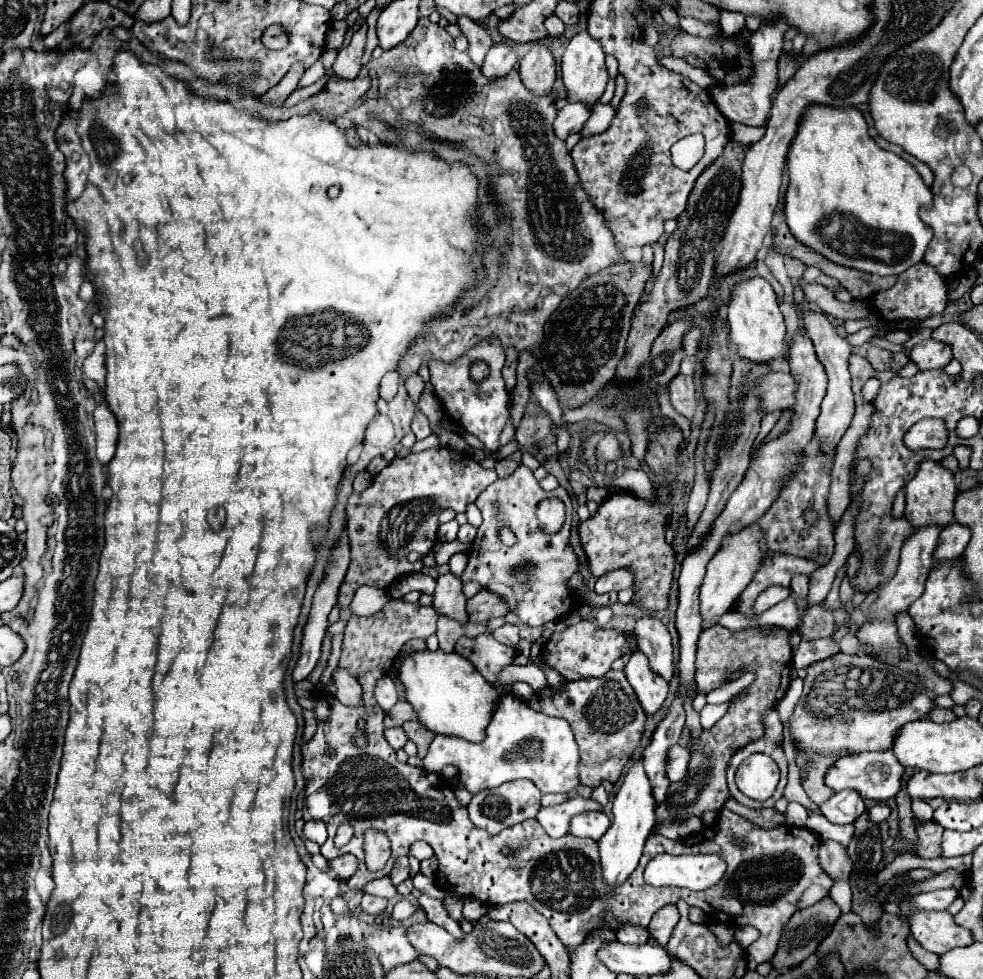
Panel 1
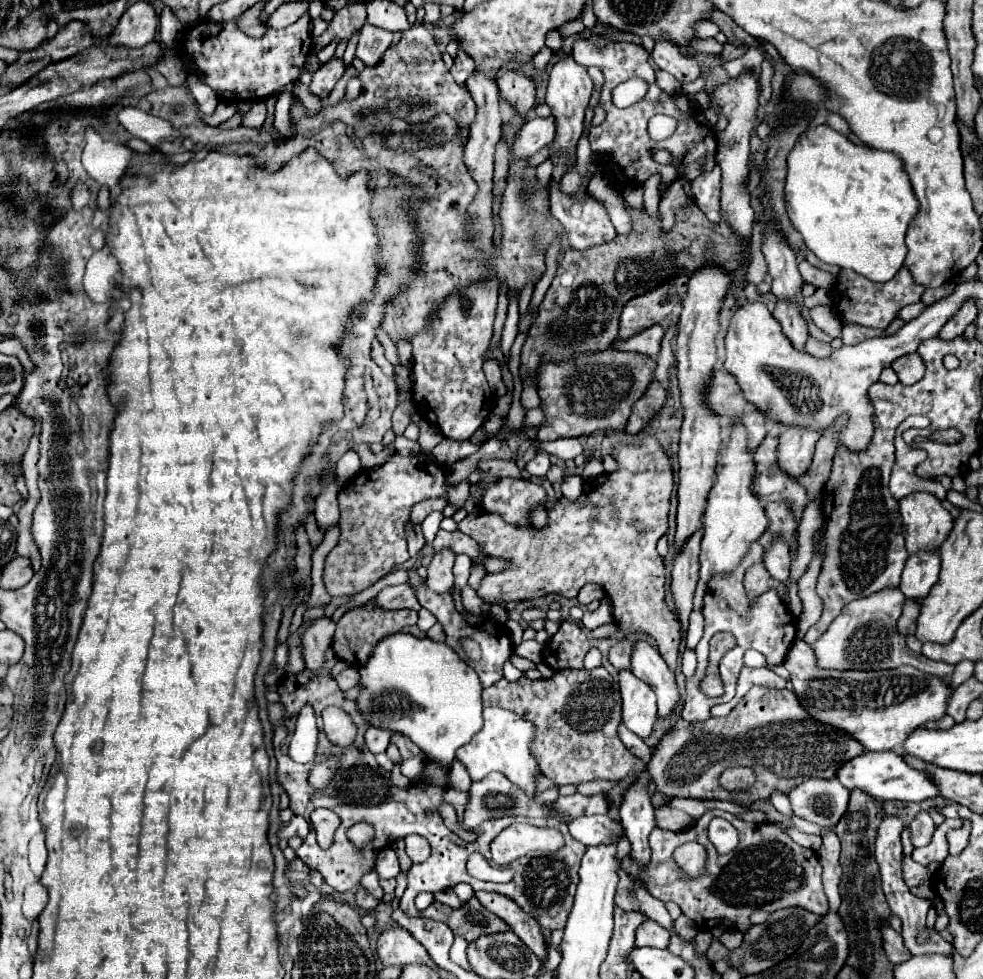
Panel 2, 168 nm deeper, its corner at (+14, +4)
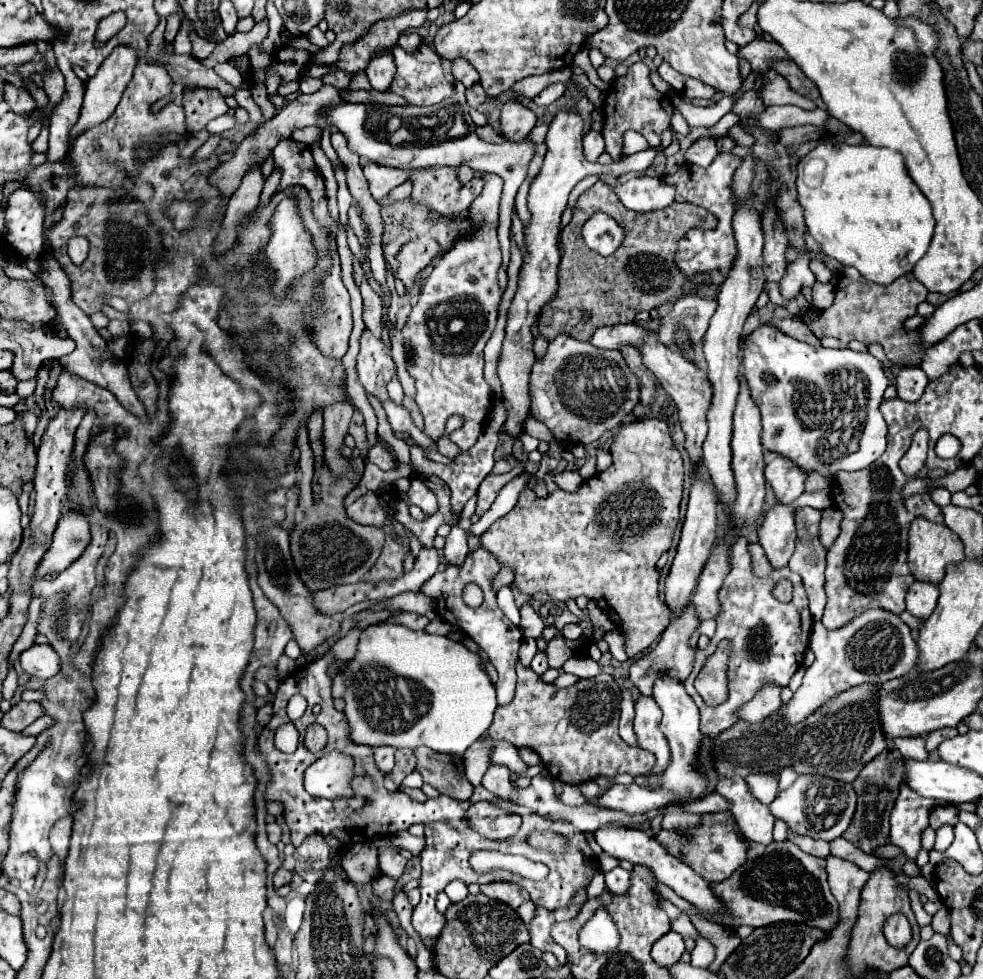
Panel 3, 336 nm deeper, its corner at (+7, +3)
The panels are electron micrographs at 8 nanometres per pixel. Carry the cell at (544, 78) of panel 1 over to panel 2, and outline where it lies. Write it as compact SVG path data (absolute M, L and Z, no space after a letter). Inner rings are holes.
M507 71L499 75L497 87L501 99L513 105L521 117L525 117L535 105L535 83L517 71Z

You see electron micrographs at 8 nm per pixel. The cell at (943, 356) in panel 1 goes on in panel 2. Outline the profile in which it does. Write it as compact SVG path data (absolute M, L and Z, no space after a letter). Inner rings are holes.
M919 353L899 357L891 367L897 373L901 385L913 385L913 383L921 381L925 375L925 365L923 365Z

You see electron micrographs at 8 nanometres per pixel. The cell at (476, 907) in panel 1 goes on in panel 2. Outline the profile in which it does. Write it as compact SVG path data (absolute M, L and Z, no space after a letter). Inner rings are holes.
M445 889L445 891L435 893L435 899L437 899L439 903L445 903L445 905L453 907L453 909L457 909L457 907L461 905L461 901L459 901L459 897L455 895L455 891L453 891L453 889Z

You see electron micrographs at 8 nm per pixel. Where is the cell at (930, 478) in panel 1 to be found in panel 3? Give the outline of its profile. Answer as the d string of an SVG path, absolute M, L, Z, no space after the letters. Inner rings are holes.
M916 518L912 522L910 538L908 538L908 566L916 580L938 584L944 578L946 564L950 562L956 564L960 560L964 560L964 546L948 526L928 522L928 518Z

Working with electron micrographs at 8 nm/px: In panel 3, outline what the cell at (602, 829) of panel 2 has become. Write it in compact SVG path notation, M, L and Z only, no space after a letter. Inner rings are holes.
M606 824L606 826L602 826L602 828L598 828L598 830L594 832L594 838L596 838L598 846L600 846L606 854L610 854L610 856L614 856L614 858L618 858L618 860L628 860L628 862L632 862L632 864L648 866L648 868L654 872L656 880L660 880L662 884L670 886L680 898L688 900L690 904L696 904L700 910L704 910L704 912L718 912L718 910L720 910L720 904L716 902L712 890L708 888L708 882L706 882L704 878L700 878L692 868L688 868L688 864L684 864L684 862L680 862L678 858L674 858L672 854L668 854L668 852L666 852L652 836L648 836L644 830L640 830L640 828L628 828L628 826L622 826L622 824Z

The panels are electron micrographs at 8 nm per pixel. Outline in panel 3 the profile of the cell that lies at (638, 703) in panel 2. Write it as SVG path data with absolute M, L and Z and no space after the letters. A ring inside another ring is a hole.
M640 694L638 700L634 702L634 710L636 710L634 732L638 736L638 746L656 756L656 766L652 774L660 774L666 770L670 762L668 742L664 734L660 734L660 718L662 718L660 708L656 706L656 700L652 696Z

